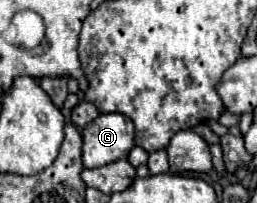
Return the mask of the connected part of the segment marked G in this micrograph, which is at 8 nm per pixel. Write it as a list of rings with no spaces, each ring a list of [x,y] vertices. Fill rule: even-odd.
[[[101,114],[83,128],[83,166],[97,168],[127,158],[133,148],[133,122],[123,114]]]

